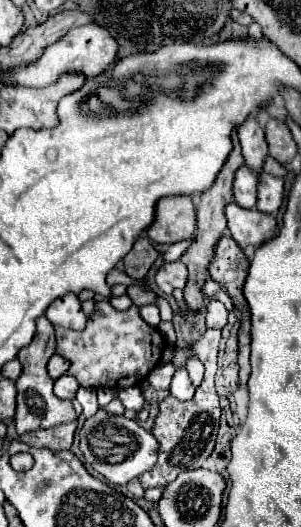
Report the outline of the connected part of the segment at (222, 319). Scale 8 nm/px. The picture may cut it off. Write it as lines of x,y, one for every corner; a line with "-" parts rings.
210,300
206,306
206,326
208,328
224,328
228,322
228,310
220,300

